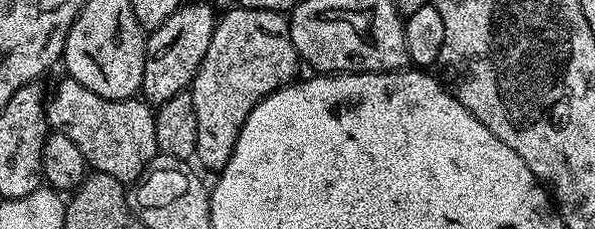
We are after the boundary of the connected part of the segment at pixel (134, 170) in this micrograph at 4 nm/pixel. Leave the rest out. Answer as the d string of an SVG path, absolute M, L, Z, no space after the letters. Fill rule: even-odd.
M63 77L55 87L55 92L50 92L47 104L47 122L52 128L61 129L81 149L88 168L109 173L117 177L124 185L136 182L152 166L151 158L160 154L155 132L155 111L146 102L138 98L133 99L106 99L89 89L85 89L75 79Z

